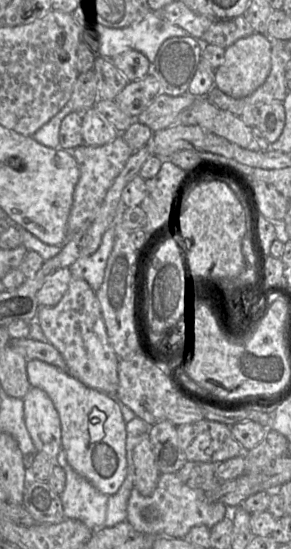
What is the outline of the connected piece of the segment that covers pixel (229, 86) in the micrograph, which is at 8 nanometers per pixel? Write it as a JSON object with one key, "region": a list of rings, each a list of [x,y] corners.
{"region":[[[253,33],[225,48],[224,63],[215,70],[215,86],[234,98],[252,94],[267,79],[271,68],[272,39]]]}

